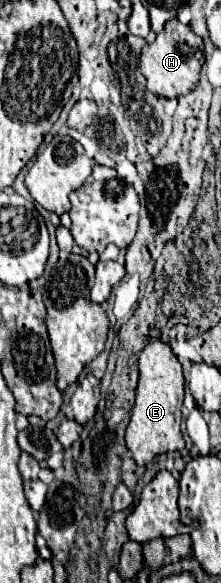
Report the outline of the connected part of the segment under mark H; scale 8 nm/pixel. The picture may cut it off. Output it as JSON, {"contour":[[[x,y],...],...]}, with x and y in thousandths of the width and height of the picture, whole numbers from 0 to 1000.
{"contour":[[[774,33],[747,39],[747,50],[710,60],[710,67],[683,77],[656,77],[629,111],[638,125],[665,136],[665,153],[692,156],[701,163],[756,170],[846,163],[855,156],[882,153],[900,139],[900,122],[919,111],[919,67],[891,63],[855,43]]]}

